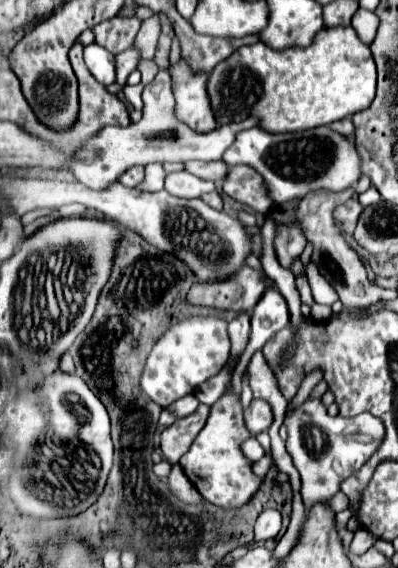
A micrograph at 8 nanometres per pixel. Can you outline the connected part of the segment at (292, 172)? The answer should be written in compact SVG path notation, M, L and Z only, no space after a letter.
M319 126L293 134L269 134L261 128L243 130L237 134L233 146L227 148L227 154L223 154L223 162L229 166L247 164L259 174L263 174L269 188L269 196L275 200L275 204L303 198L307 192L321 188L339 192L349 186L355 186L361 178L355 142L331 130L329 126Z

